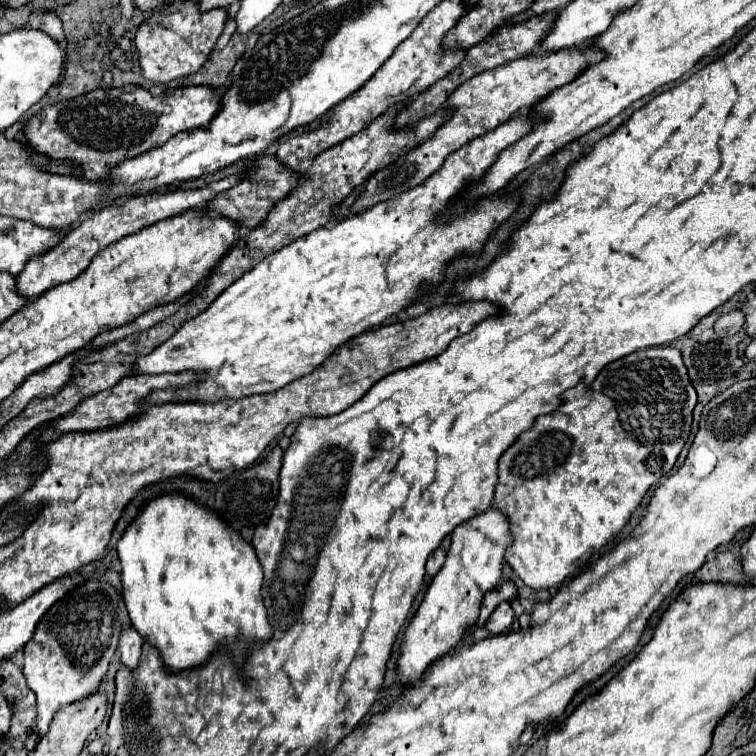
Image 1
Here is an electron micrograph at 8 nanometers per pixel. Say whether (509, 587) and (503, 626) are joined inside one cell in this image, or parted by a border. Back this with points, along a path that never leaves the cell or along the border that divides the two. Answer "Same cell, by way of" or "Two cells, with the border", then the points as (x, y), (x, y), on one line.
Two cells, with the border (484, 626), (487, 623), (489, 616), (491, 616), (491, 614), (495, 611), (495, 608), (499, 606), (501, 602), (511, 601)

